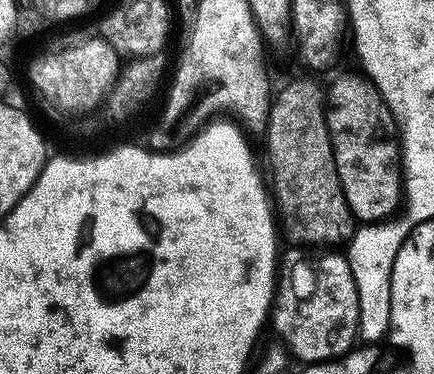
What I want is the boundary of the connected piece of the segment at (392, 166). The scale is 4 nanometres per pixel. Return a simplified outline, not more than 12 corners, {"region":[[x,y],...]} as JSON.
{"region":[[366,79],[327,88],[335,170],[354,217],[403,204],[399,125]]}

